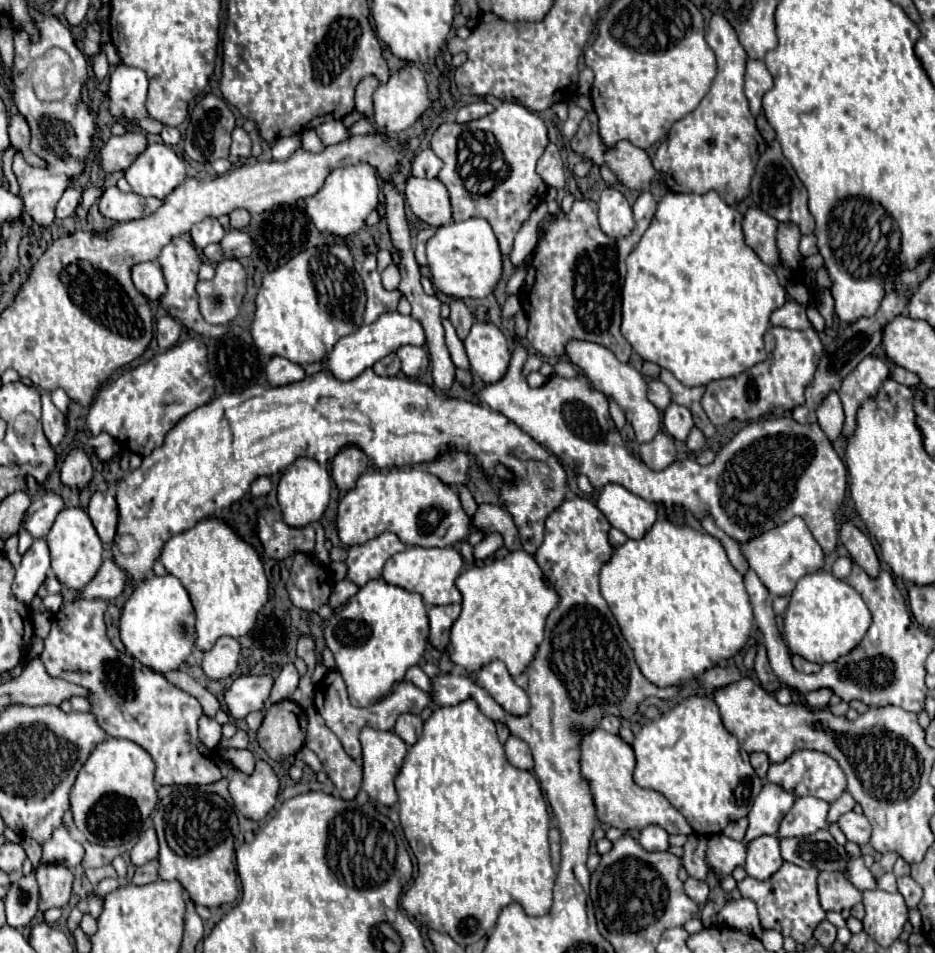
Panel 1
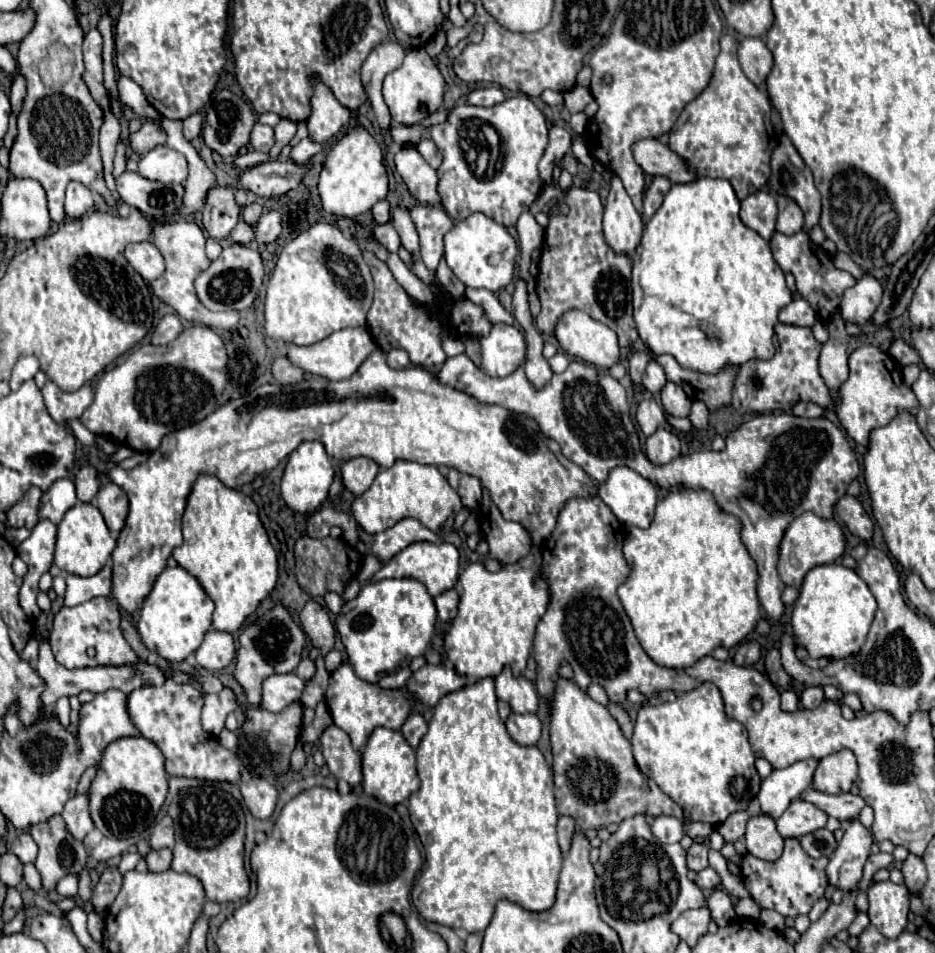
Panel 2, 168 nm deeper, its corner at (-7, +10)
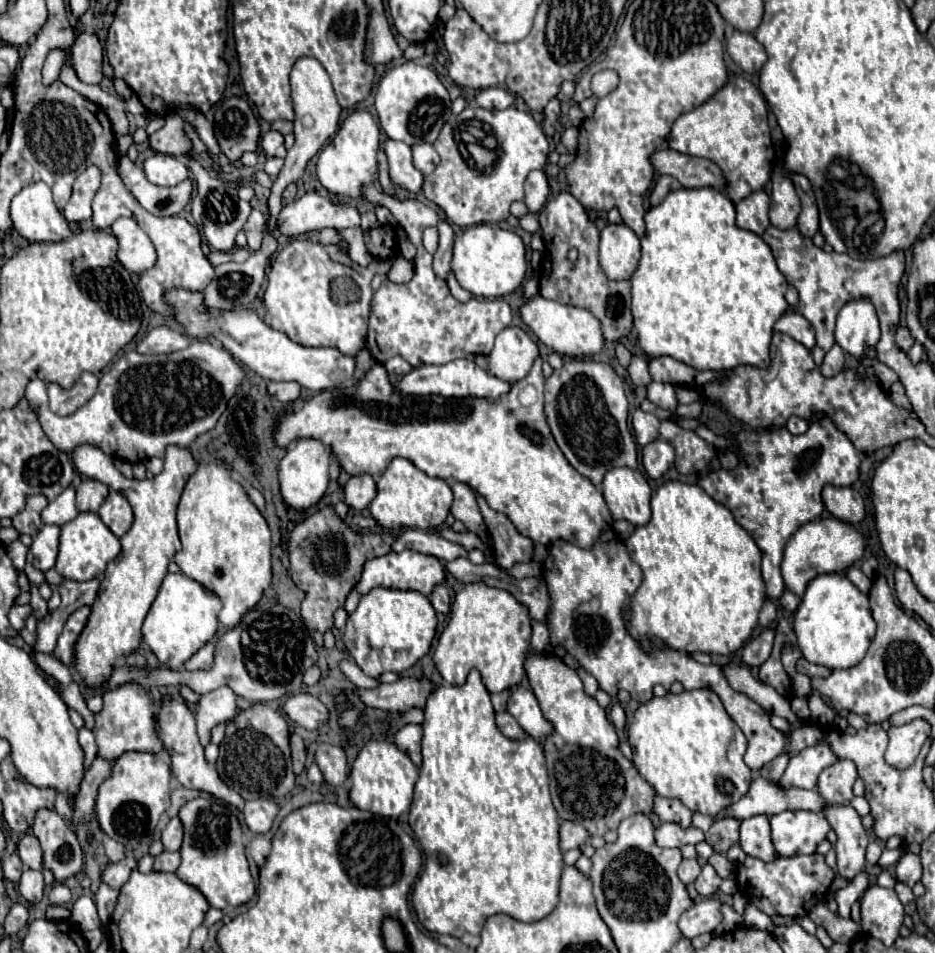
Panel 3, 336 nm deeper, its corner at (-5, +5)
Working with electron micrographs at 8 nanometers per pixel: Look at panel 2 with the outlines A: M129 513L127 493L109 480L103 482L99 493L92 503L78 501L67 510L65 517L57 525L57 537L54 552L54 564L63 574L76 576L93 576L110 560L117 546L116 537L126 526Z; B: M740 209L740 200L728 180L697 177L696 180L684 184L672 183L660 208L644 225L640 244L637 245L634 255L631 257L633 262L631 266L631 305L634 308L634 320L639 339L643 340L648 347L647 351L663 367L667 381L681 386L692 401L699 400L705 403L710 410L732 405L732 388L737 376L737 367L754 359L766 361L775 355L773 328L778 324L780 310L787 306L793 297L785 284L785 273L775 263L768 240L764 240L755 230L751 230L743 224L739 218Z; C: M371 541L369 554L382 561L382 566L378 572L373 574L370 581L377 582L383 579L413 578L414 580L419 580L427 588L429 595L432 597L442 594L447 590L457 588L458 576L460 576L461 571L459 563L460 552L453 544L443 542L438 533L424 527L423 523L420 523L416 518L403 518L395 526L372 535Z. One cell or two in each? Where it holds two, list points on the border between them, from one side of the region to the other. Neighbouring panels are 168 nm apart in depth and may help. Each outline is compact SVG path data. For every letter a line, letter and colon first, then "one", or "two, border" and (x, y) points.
A: two, border (93, 502), (93, 505), (104, 519), (106, 527), (115, 537)
B: two, border (653, 357), (667, 353), (684, 367), (709, 373), (719, 371), (726, 364), (736, 367)
C: two, border (440, 540), (437, 542), (422, 540), (409, 543), (382, 563)

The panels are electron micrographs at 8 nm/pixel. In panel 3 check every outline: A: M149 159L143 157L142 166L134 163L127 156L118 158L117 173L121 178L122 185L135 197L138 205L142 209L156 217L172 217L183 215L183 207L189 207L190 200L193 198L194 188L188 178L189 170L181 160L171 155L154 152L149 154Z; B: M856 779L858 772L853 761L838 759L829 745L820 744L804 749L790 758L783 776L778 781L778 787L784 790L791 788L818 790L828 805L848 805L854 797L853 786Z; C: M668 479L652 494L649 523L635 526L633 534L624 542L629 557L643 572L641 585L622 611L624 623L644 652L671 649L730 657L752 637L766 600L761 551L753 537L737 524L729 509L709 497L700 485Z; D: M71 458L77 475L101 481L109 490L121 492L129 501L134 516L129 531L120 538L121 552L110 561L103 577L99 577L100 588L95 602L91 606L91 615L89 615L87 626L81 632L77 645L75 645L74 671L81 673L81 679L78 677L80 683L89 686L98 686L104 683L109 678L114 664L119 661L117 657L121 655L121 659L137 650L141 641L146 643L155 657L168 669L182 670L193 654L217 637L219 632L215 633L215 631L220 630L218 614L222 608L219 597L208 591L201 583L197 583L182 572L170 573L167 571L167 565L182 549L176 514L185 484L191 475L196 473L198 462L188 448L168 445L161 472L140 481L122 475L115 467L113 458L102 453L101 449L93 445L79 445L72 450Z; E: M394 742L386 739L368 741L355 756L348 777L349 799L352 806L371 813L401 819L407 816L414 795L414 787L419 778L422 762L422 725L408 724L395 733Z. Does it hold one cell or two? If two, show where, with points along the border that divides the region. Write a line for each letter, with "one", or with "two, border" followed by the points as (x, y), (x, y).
A: two, border (142, 166), (141, 169), (144, 172), (144, 176), (154, 184), (167, 187), (187, 179)
B: two, border (838, 760), (827, 766), (818, 775), (816, 789)
C: one
D: two, border (168, 572), (162, 578), (158, 591), (144, 617), (141, 626), (142, 640)
E: two, border (394, 741), (406, 755), (418, 768)

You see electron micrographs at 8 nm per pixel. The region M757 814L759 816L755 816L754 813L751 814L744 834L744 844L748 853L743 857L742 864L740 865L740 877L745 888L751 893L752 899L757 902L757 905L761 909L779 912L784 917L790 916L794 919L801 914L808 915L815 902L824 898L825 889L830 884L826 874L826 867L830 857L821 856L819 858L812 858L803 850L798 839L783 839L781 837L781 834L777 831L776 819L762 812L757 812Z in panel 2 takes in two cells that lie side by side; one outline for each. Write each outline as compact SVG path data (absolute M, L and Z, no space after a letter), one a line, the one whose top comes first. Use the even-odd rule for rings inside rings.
M757 812L747 821L744 844L749 854L773 862L780 858L784 850L784 839L777 831L776 819L769 814Z
M786 838L784 839L784 850L781 853L778 860L768 862L761 860L752 854L747 853L743 857L741 867L741 879L747 891L751 893L752 899L757 902L757 905L761 909L769 909L775 912L779 912L784 917L790 916L796 918L799 915L808 915L809 911L817 900L824 898L825 889L829 883L828 876L826 874L826 867L830 861L830 857L821 856L819 858L812 858L803 850L798 839Z

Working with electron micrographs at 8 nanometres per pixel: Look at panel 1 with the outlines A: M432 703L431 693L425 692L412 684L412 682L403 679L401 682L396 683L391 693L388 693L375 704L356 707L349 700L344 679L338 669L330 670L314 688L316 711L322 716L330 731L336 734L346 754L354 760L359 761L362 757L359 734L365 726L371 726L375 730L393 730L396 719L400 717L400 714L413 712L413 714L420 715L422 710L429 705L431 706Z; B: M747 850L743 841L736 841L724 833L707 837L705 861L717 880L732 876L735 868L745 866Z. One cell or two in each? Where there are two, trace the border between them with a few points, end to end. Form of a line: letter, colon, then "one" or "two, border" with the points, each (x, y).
A: one
B: one

